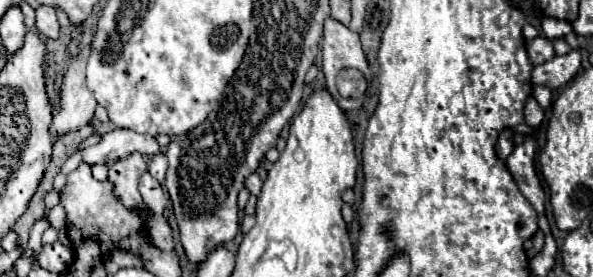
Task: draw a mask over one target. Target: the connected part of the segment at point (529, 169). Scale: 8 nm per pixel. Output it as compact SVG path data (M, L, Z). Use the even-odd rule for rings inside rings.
M527 137L523 145L517 145L515 151L507 157L507 169L511 171L519 191L527 197L527 201L535 207L539 215L545 215L545 189L535 169L535 153L537 145L533 137Z

